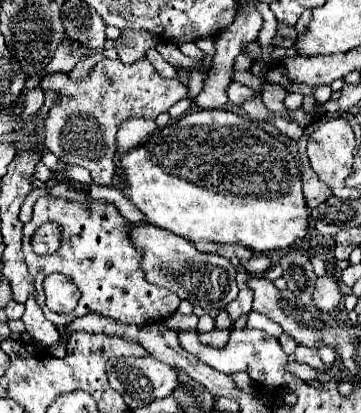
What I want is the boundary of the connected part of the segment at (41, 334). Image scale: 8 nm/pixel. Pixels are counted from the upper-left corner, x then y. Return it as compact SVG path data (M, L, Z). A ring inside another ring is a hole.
M31 295L25 303L25 313L21 317L21 321L25 323L27 333L35 339L41 341L45 345L55 345L59 341L59 331L57 327L43 315L41 307L35 301L35 295Z

